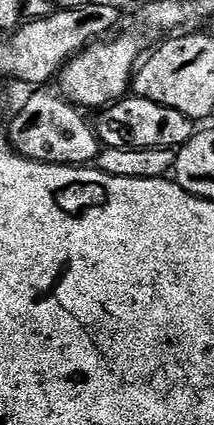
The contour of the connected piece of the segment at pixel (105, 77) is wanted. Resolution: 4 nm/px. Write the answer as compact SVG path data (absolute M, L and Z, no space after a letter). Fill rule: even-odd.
M119 35L107 41L91 43L60 70L58 91L69 103L81 109L103 109L129 94L133 74L142 59L140 50L144 43L136 35Z

